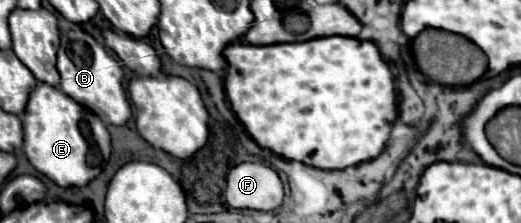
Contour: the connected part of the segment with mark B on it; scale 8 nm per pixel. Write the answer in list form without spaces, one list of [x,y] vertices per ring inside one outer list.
[[[59,20],[61,46],[57,52],[57,70],[61,74],[61,90],[81,106],[95,112],[105,124],[123,126],[131,118],[131,106],[123,88],[123,70],[119,62],[105,52],[105,48],[87,34],[79,24]]]

